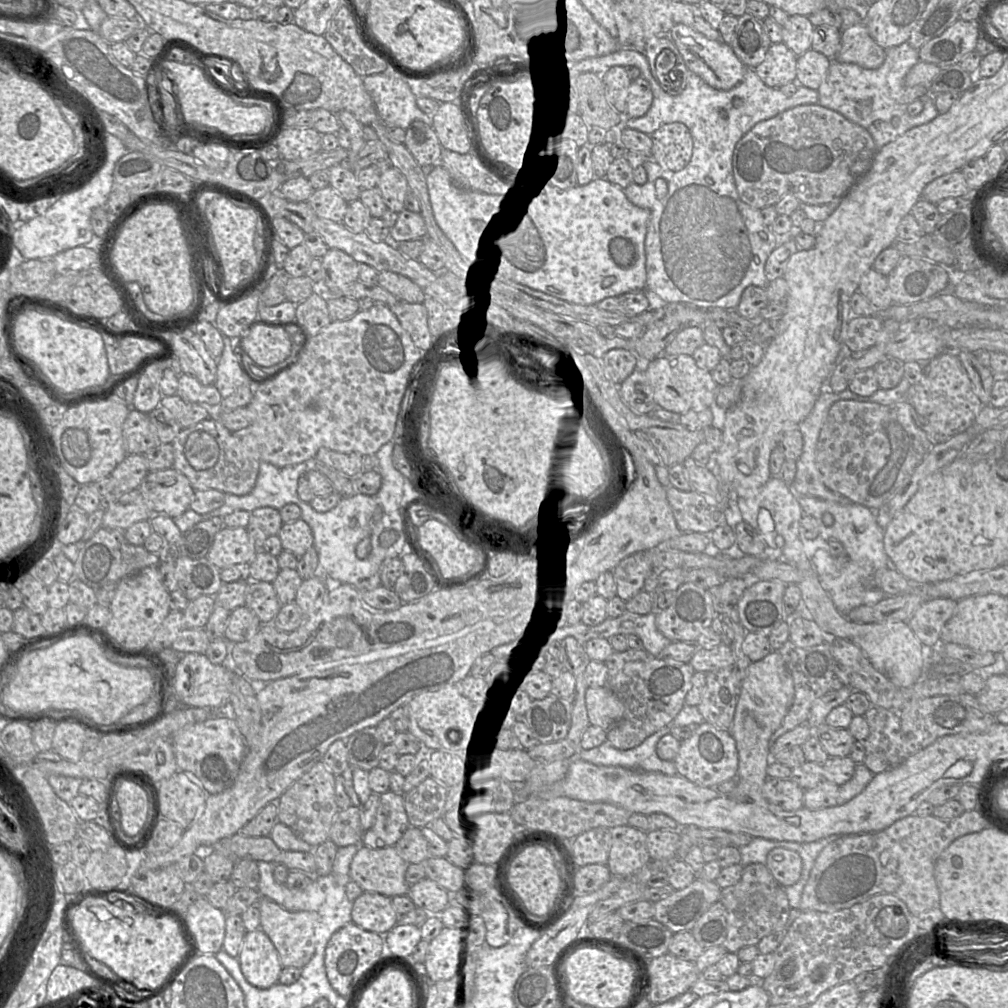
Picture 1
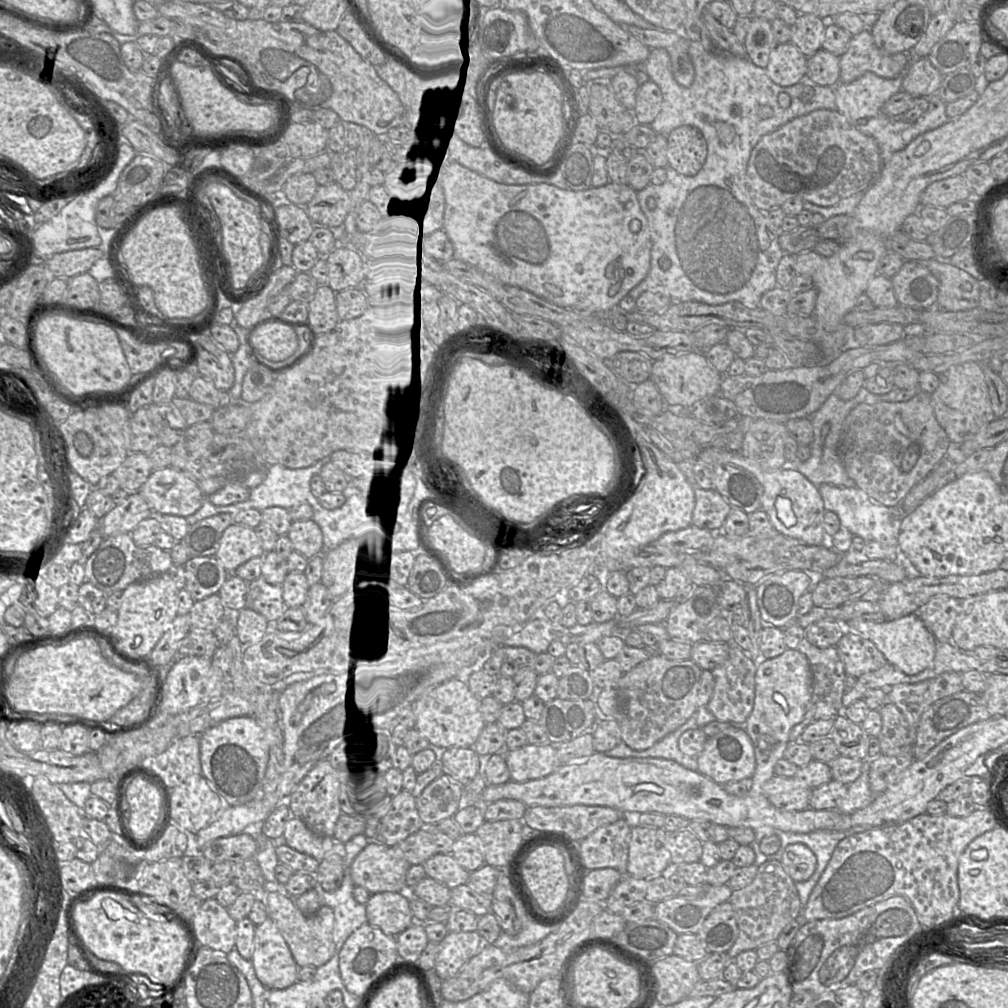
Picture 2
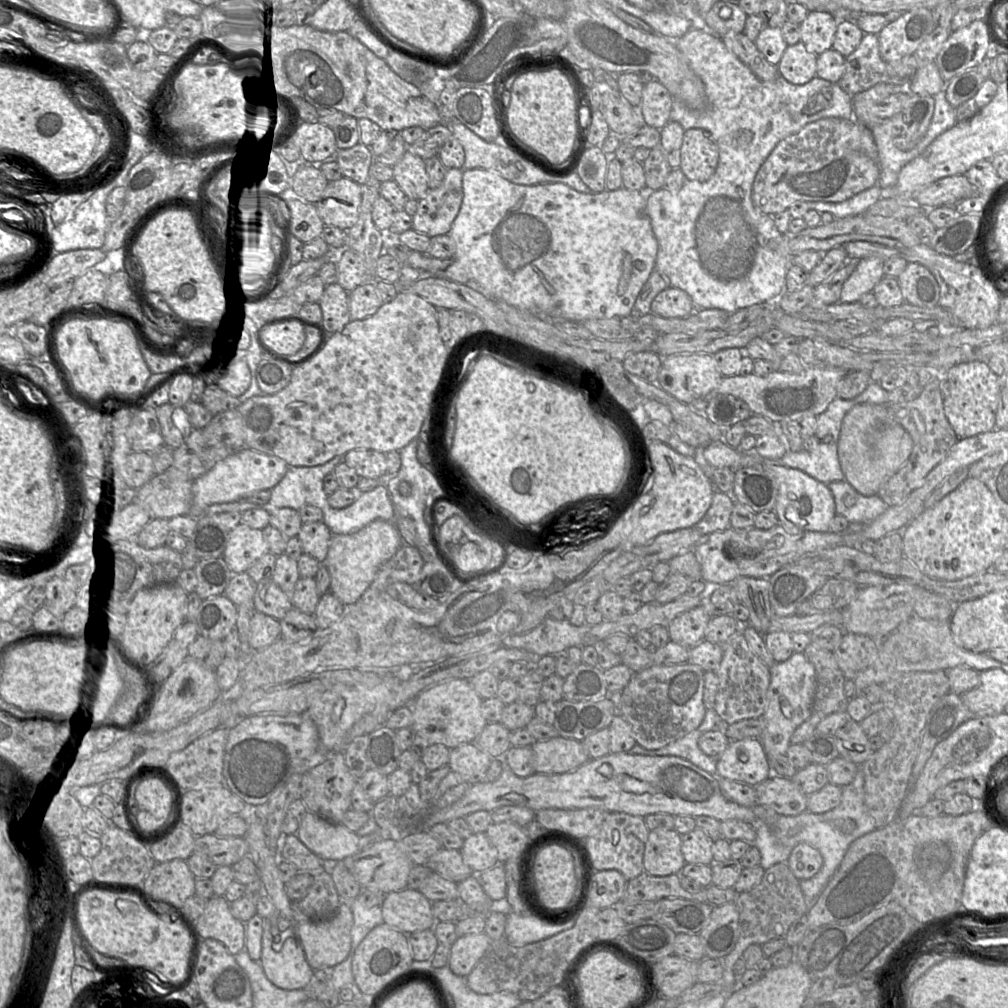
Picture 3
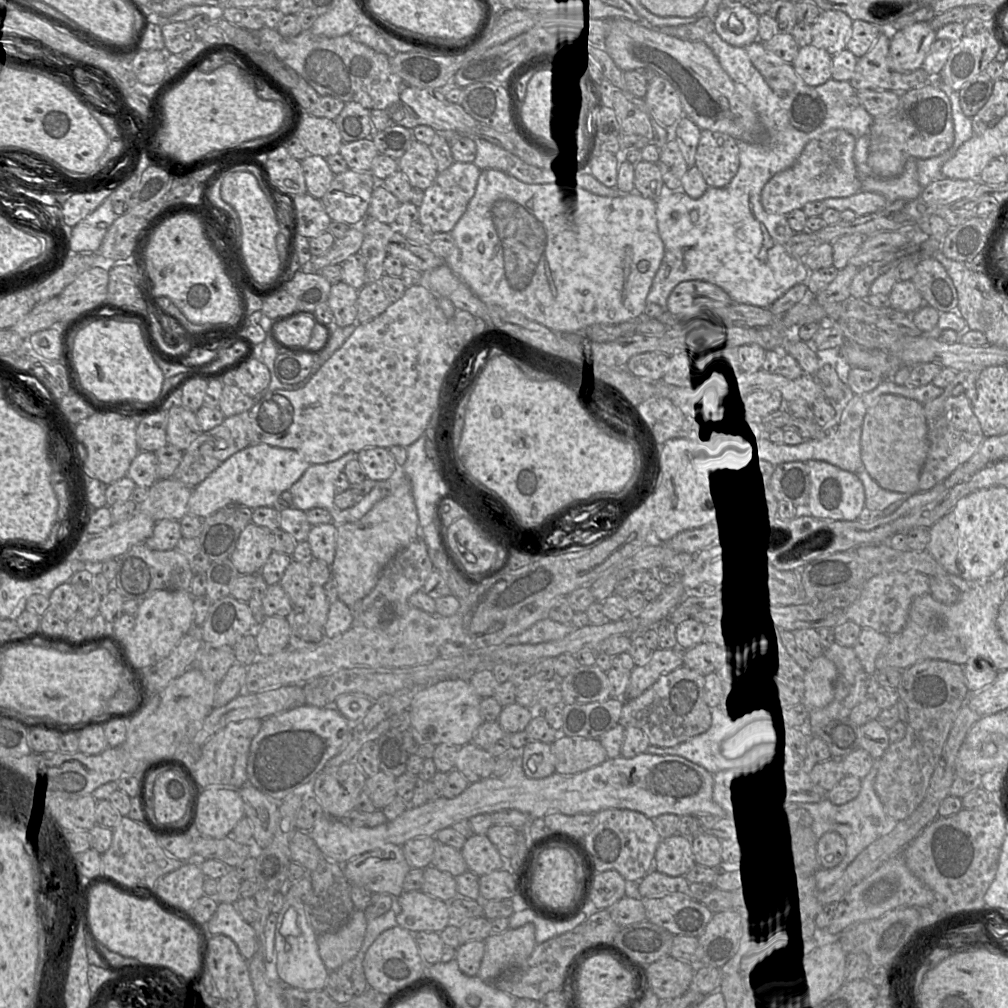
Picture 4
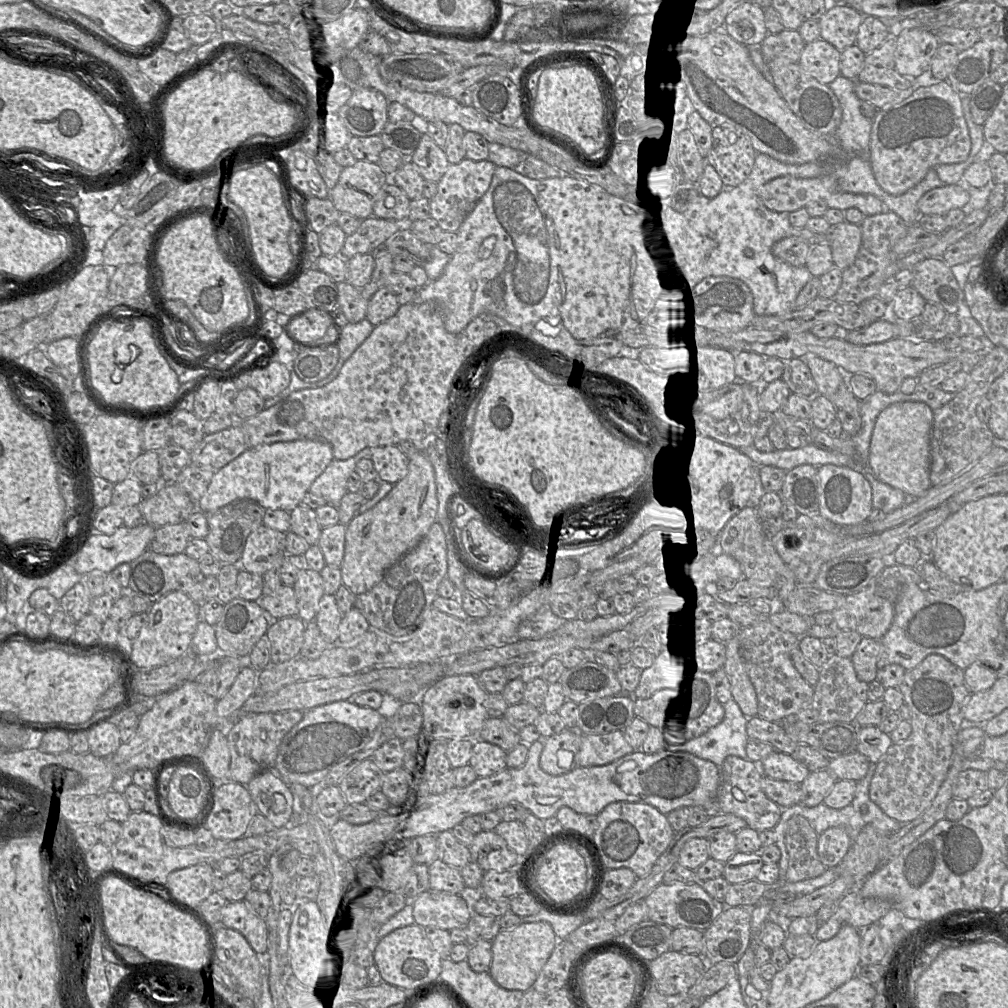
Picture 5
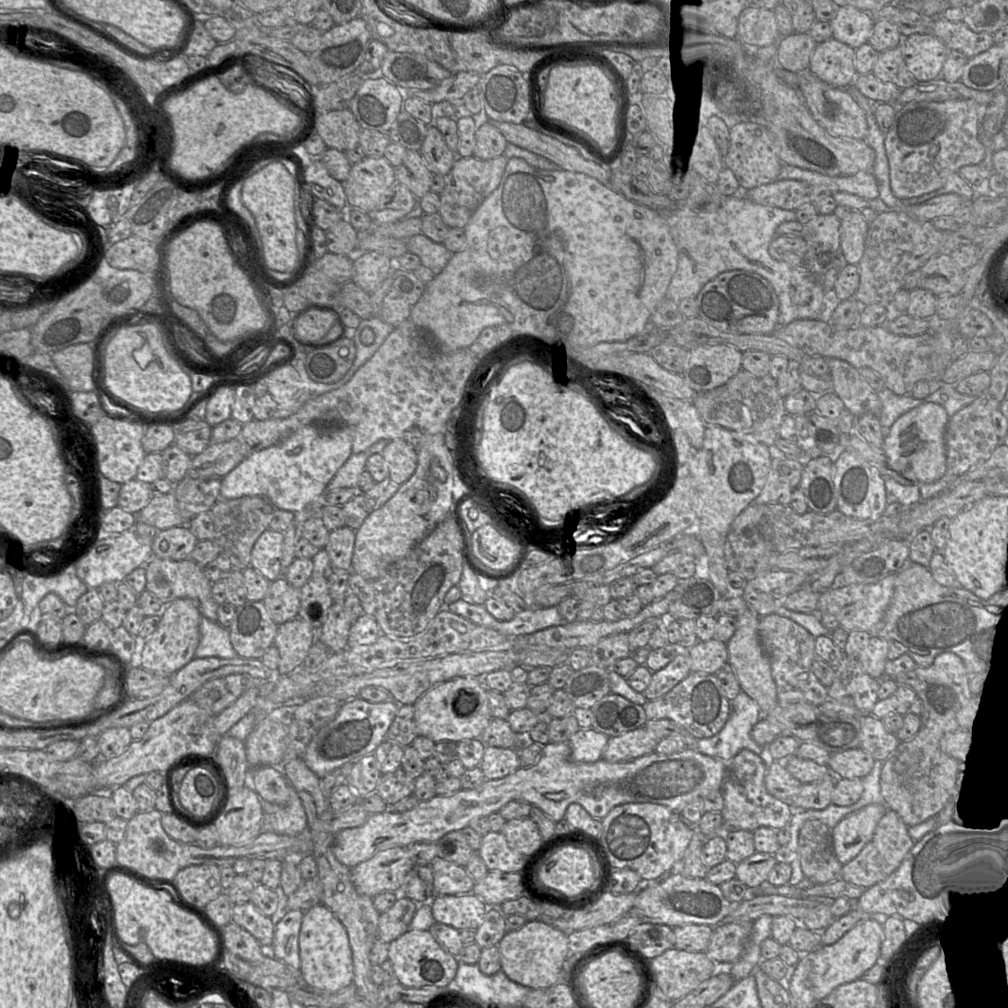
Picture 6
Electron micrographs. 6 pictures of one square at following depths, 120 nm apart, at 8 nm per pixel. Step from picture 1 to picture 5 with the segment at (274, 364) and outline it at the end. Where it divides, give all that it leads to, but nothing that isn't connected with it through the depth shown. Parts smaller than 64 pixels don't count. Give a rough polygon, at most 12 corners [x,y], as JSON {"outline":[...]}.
{"outline":[[311,308],[289,318],[292,339],[321,339],[331,325],[328,312]]}

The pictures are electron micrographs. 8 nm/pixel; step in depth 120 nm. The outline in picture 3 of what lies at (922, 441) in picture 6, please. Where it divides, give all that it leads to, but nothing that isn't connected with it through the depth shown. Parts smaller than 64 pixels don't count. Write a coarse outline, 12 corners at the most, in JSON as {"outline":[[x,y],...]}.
{"outline":[[886,405],[844,417],[838,458],[860,494],[878,495],[913,440]]}

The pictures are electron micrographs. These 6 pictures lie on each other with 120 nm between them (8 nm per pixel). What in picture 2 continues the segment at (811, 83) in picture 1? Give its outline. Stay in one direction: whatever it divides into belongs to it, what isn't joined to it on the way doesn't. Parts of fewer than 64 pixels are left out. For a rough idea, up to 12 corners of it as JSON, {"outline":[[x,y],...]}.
{"outline":[[824,49],[807,59],[807,78],[834,87],[839,57]]}

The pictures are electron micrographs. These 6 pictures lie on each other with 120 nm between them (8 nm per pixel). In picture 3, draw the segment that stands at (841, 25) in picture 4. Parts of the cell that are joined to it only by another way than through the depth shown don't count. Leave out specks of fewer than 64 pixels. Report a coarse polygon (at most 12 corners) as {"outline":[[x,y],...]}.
{"outline":[[810,11],[801,42],[816,55],[832,49],[839,19]]}

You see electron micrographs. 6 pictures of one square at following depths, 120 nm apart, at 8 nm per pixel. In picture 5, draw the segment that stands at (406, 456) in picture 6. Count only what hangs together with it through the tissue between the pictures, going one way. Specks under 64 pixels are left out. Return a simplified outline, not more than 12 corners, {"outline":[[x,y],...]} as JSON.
{"outline":[[397,445],[372,448],[380,482],[396,484],[409,459]]}

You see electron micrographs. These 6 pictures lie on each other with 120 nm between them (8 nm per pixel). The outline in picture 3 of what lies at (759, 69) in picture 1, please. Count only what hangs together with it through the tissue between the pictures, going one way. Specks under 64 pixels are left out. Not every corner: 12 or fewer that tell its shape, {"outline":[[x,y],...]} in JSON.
{"outline":[[802,42],[788,45],[777,64],[792,84],[817,76],[817,56]]}

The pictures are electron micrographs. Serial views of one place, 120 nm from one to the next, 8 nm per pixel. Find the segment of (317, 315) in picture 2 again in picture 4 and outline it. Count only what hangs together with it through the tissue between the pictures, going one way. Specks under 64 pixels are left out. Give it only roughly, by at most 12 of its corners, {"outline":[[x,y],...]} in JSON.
{"outline":[[332,284],[327,304],[335,327],[357,324],[358,290]]}

